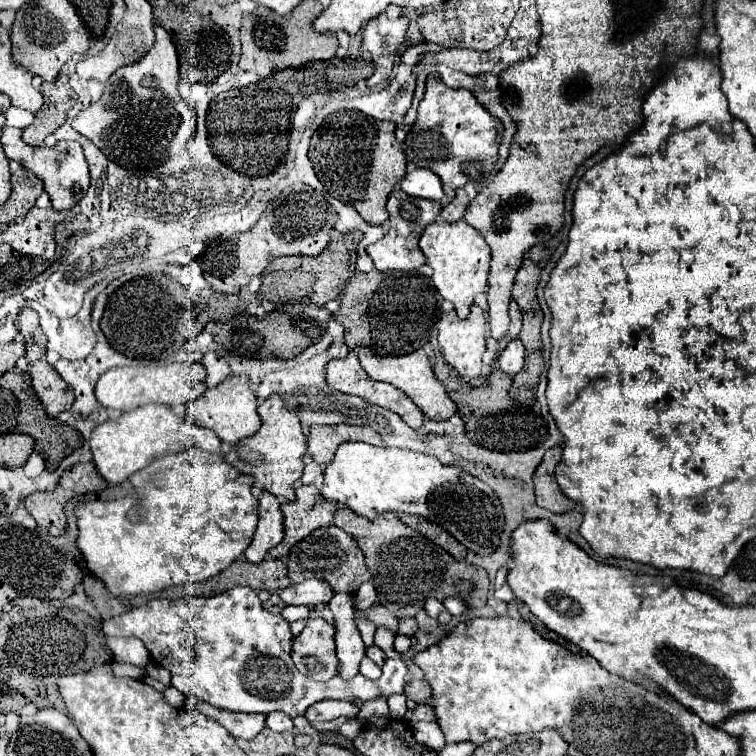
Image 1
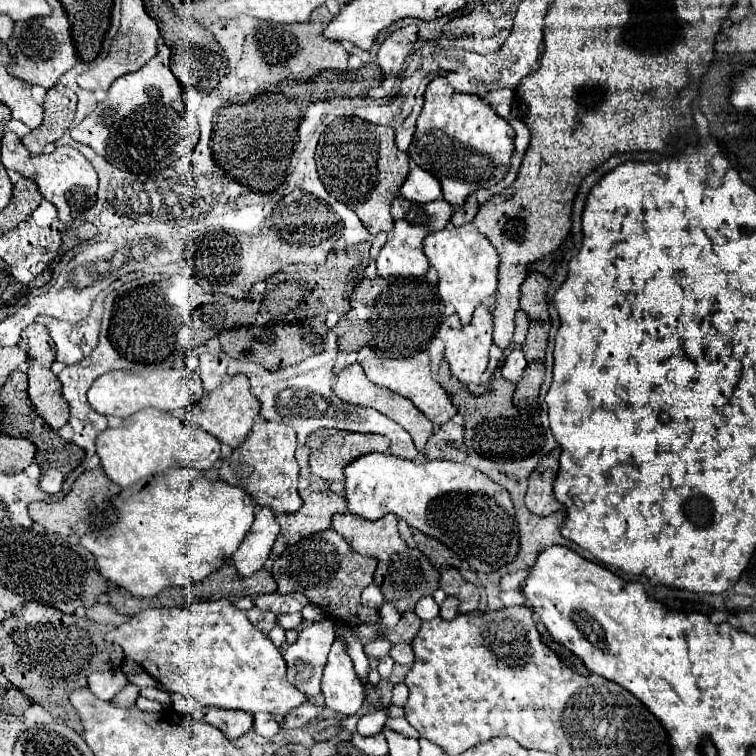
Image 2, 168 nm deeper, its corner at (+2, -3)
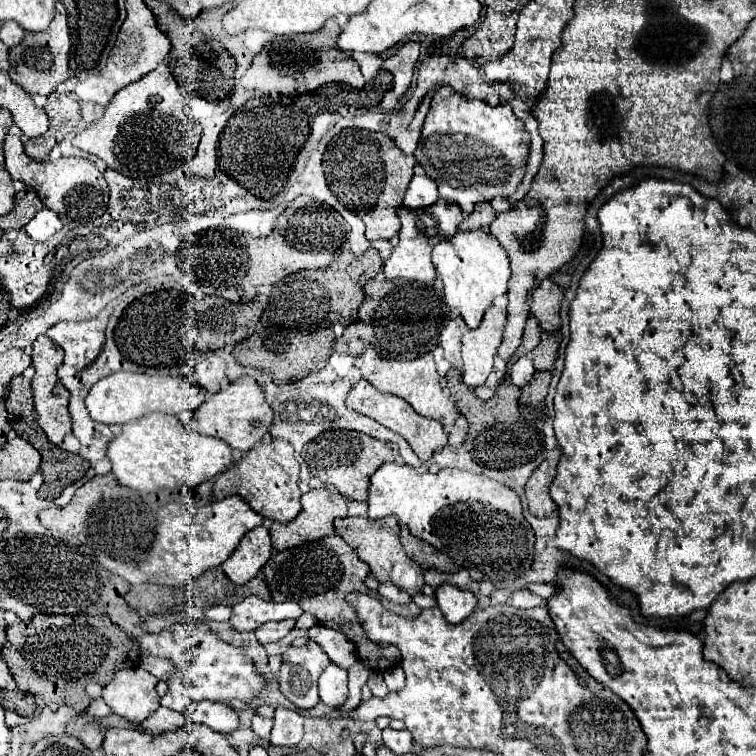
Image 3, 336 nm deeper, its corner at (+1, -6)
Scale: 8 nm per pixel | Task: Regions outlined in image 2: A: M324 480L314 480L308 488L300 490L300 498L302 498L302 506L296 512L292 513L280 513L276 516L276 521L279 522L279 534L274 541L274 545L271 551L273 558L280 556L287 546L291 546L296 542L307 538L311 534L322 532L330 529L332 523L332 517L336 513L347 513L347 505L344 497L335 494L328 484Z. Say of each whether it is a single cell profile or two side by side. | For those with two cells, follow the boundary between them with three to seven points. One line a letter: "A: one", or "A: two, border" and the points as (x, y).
A: one

